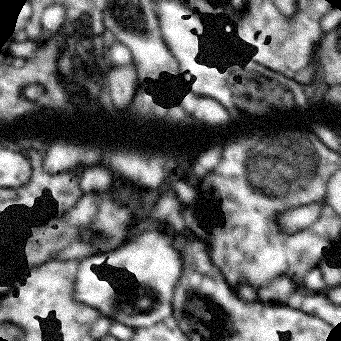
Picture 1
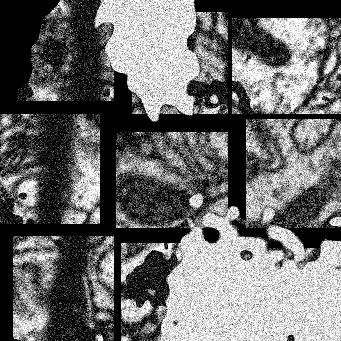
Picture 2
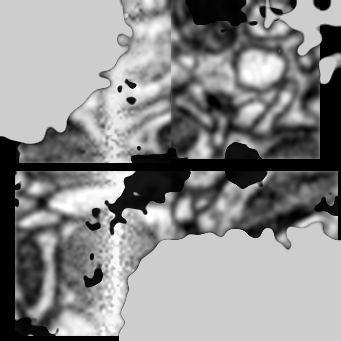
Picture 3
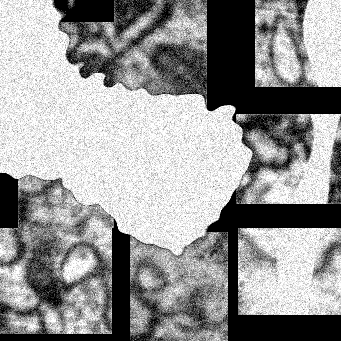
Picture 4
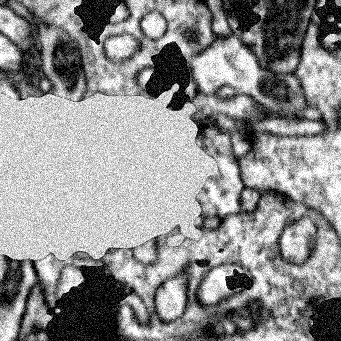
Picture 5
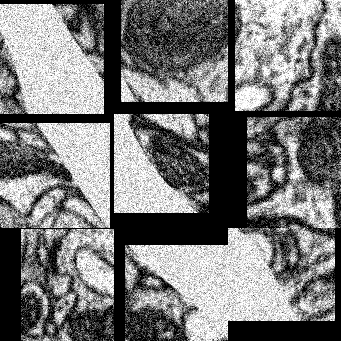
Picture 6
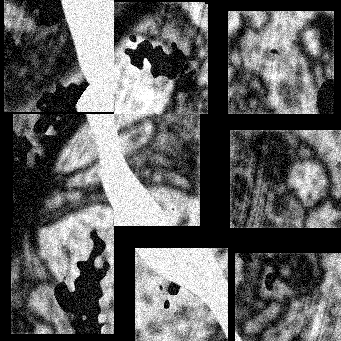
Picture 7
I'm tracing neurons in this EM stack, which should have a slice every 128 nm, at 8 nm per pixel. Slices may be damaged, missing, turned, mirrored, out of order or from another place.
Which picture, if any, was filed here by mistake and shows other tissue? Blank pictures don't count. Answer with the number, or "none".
7

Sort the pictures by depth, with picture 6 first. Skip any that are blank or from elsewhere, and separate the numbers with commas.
6, 3, 1, 4, 5, 2

